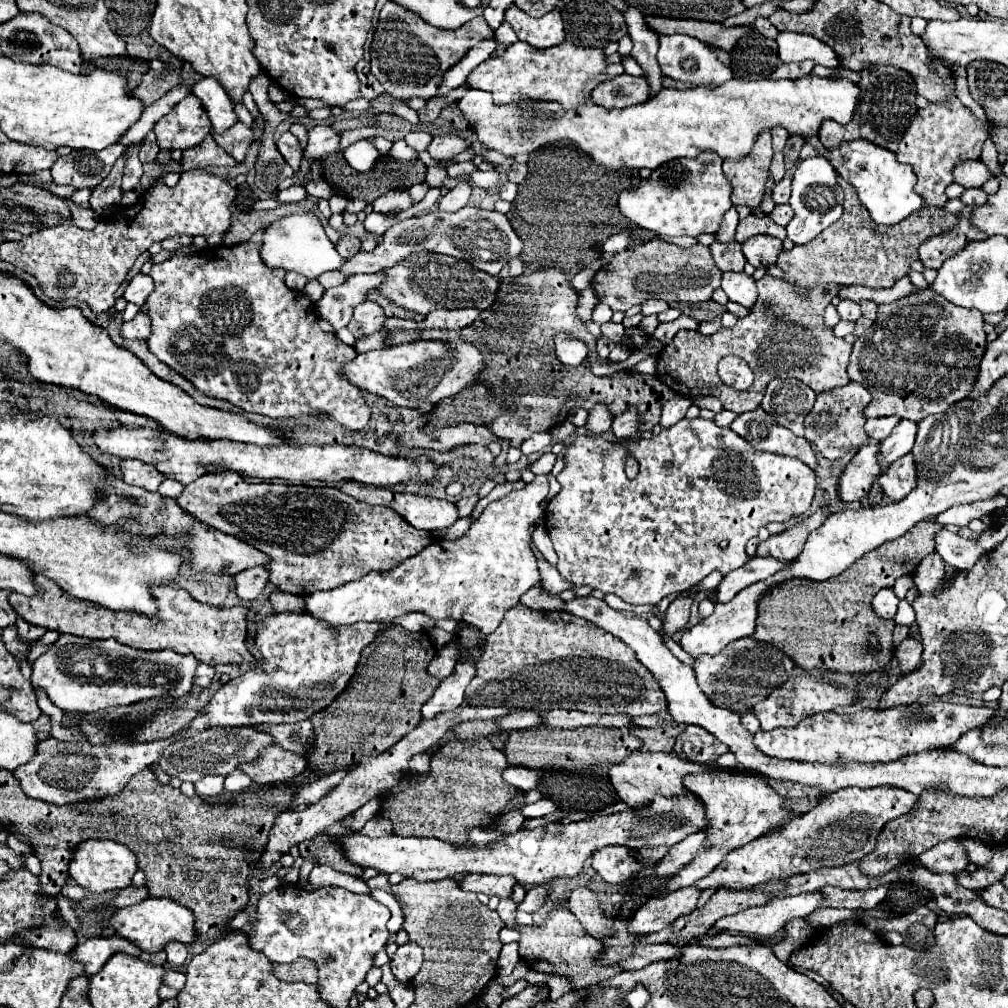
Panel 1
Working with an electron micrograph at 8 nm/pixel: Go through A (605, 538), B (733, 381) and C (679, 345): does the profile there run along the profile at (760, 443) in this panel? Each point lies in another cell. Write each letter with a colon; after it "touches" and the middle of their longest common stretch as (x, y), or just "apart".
A: touches (770, 451)
B: apart
C: touches (749, 410)

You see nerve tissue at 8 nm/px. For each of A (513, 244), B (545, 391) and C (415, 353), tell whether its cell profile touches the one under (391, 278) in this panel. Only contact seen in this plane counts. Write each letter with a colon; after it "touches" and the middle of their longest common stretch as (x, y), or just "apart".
A: touches (444, 254)
B: touches (495, 296)
C: apart

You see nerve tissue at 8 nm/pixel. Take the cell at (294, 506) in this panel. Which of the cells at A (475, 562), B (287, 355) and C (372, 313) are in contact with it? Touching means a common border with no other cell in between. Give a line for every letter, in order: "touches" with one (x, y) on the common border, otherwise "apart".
A: touches (370, 573)
B: apart
C: apart

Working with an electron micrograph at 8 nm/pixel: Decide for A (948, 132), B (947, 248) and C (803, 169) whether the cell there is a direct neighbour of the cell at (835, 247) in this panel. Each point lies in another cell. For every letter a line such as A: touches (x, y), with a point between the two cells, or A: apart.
A: touches (932, 205)
B: touches (935, 234)
C: touches (821, 232)

